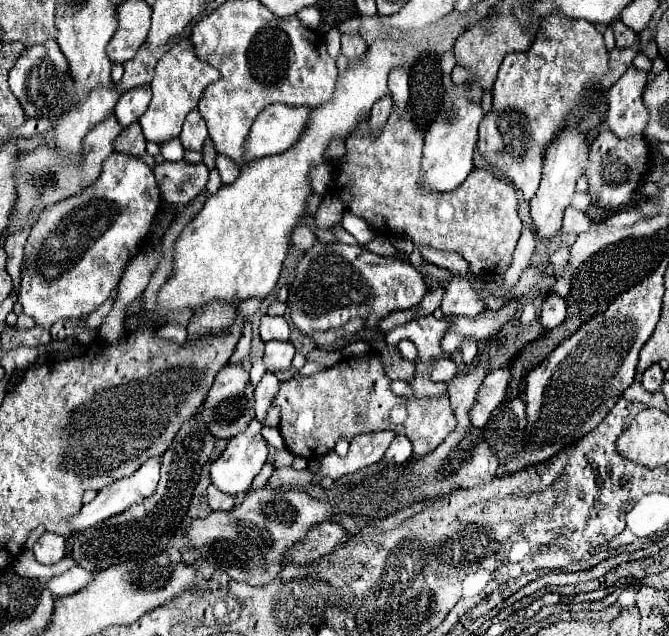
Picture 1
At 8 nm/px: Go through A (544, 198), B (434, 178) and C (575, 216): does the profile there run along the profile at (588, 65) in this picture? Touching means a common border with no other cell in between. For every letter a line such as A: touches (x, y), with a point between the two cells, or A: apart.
A: touches (542, 164)
B: touches (478, 131)
C: apart

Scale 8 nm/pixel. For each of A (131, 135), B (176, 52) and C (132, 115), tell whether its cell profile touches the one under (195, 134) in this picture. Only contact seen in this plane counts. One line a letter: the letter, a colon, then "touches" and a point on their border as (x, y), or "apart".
A: apart
B: touches (184, 121)
C: apart

